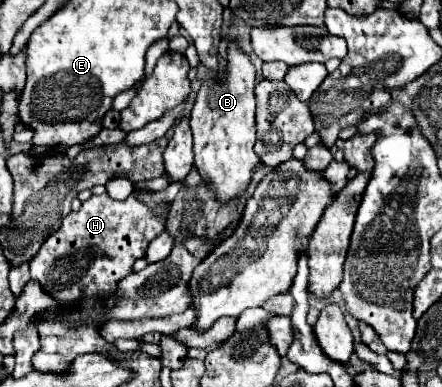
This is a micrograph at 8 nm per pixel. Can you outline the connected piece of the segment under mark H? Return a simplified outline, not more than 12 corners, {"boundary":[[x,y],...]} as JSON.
{"boundary":[[93,195],[31,259],[61,305],[115,291],[165,229]]}

